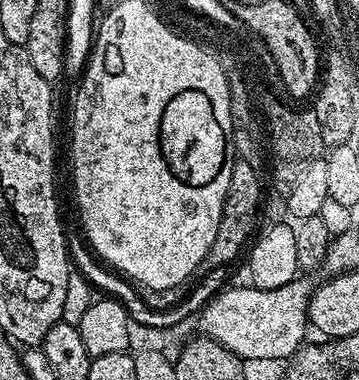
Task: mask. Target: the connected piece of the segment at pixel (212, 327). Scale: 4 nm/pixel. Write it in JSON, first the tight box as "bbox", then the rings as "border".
{"bbox":[200,279,314,362],"border":[[[297,279],[286,283],[286,287],[274,287],[273,289],[253,289],[228,287],[216,294],[207,305],[204,306],[200,316],[200,326],[203,336],[222,343],[235,357],[241,361],[282,360],[287,362],[296,356],[297,349],[301,348],[305,340],[304,332],[309,332],[308,301],[314,290],[313,282]]]}

